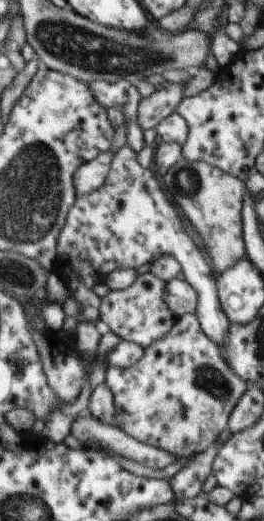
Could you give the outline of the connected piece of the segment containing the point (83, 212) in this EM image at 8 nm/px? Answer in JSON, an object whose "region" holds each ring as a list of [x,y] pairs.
{"region":[[[126,144],[115,152],[105,184],[92,193],[76,197],[76,201],[65,217],[65,225],[59,231],[57,259],[53,271],[57,272],[64,281],[74,300],[82,305],[82,313],[77,317],[77,320],[79,322],[90,321],[94,324],[100,320],[101,298],[92,290],[92,287],[96,283],[104,283],[115,269],[125,267],[125,269],[137,270],[145,263],[152,263],[163,255],[169,255],[179,261],[187,283],[197,293],[196,317],[203,333],[220,349],[223,349],[227,335],[229,335],[230,322],[223,312],[218,297],[217,279],[213,277],[210,265],[205,261],[203,253],[190,237],[189,231],[183,227],[182,222],[183,219],[179,217],[175,207],[167,201],[163,194],[160,181],[155,178],[153,170],[145,169],[139,165],[135,151]]]}

